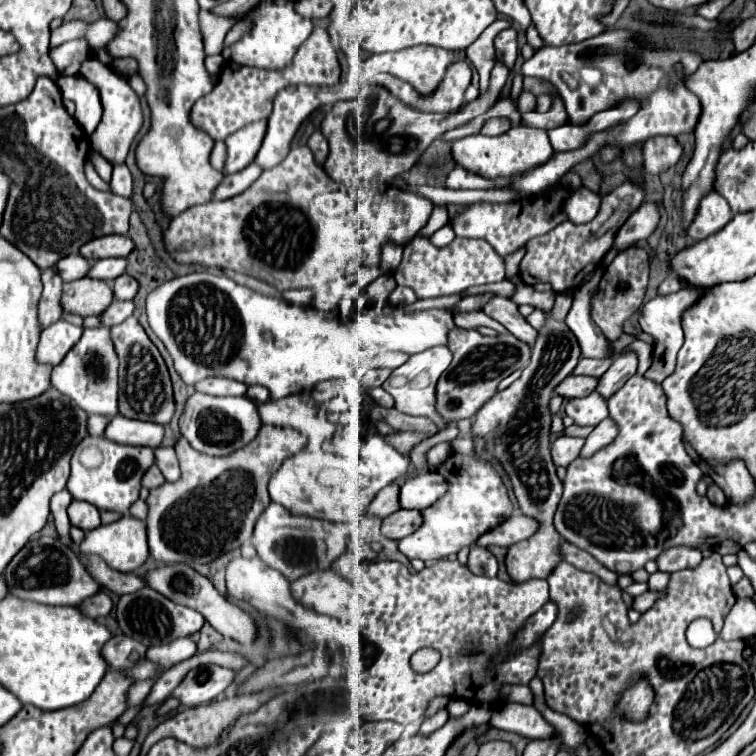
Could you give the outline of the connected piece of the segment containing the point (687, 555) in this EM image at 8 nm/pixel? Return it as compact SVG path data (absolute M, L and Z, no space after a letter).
M676 547L676 549L668 549L668 553L662 553L656 561L658 561L660 571L674 573L674 571L682 571L682 569L694 569L696 565L700 565L702 553L700 553L700 549Z

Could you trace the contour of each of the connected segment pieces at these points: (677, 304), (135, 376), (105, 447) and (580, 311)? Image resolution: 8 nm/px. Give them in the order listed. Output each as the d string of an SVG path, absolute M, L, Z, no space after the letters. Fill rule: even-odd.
M680 289L678 293L670 293L670 295L658 295L652 301L648 301L642 309L640 315L640 327L642 331L650 333L656 339L654 345L654 361L650 365L650 369L644 373L644 377L662 383L664 377L668 377L668 373L672 373L674 365L676 365L676 353L684 343L684 335L682 335L682 325L680 325L680 313L692 303L696 301L696 291L688 291L688 289Z
M128 317L128 321L110 329L112 341L120 359L120 397L118 397L118 413L130 419L152 421L166 425L174 417L176 405L172 395L172 381L166 369L166 363L156 349L156 345L148 339L146 331L138 323L136 317Z
M104 435L100 437L84 437L84 441L76 447L74 455L72 455L72 473L68 479L66 489L72 493L72 497L78 501L88 501L92 505L96 505L100 511L118 511L118 513L126 513L130 509L130 505L138 499L140 493L140 481L144 477L144 473L154 465L154 449L152 447L132 447L132 445L120 445L114 443L110 439L106 439ZM86 449L98 449L102 455L102 463L98 467L86 467L80 461L80 453Z
M602 271L590 273L584 283L574 291L574 303L570 313L566 315L564 323L574 333L580 345L582 357L608 357L608 341L602 337L600 329L596 329L596 323L590 319L590 297L598 289L598 281L602 277Z

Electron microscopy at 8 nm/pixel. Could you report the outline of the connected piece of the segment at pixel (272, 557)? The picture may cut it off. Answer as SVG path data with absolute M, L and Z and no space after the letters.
M270 503L256 521L252 543L260 559L278 569L290 581L296 581L312 569L328 569L348 547L348 523L330 523L314 517L292 515L278 503Z

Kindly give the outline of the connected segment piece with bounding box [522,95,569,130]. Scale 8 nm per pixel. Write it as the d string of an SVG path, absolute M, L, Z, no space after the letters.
M552 95L551 98L551 109L541 114L541 116L533 116L533 112L523 113L523 125L549 130L567 124L569 117L563 100L558 95Z

